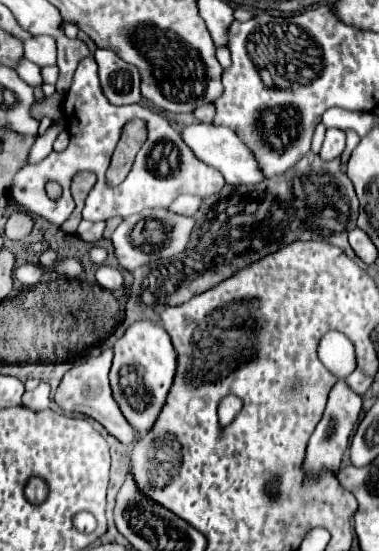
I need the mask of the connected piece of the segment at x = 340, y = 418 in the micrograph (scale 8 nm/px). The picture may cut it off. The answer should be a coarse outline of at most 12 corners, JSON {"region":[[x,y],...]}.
{"region":[[343,375],[309,439],[307,471],[339,471],[361,397]]}

